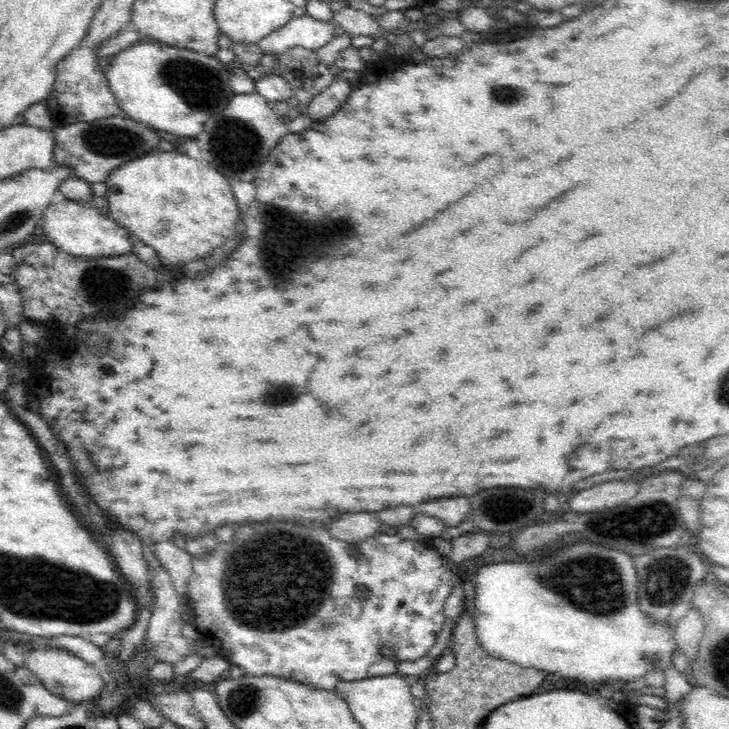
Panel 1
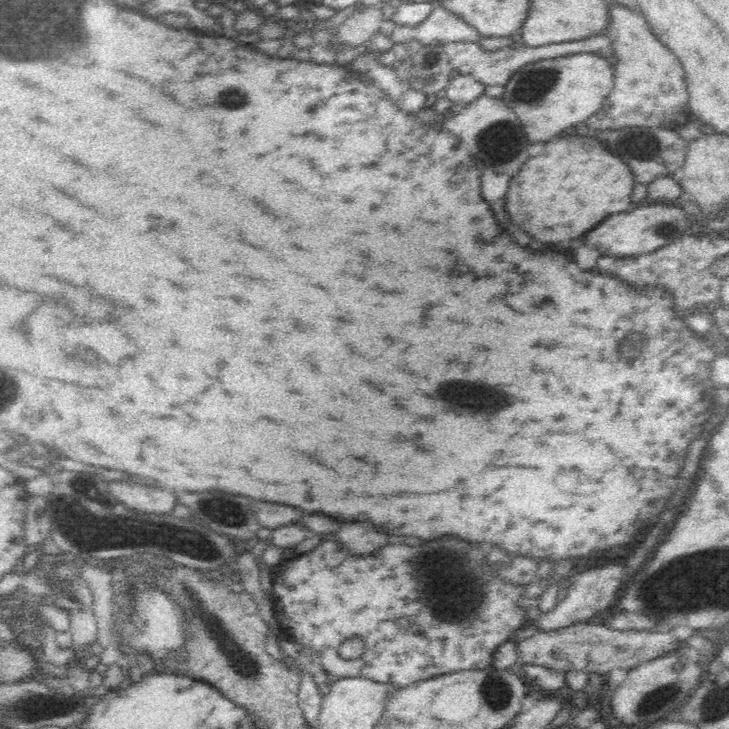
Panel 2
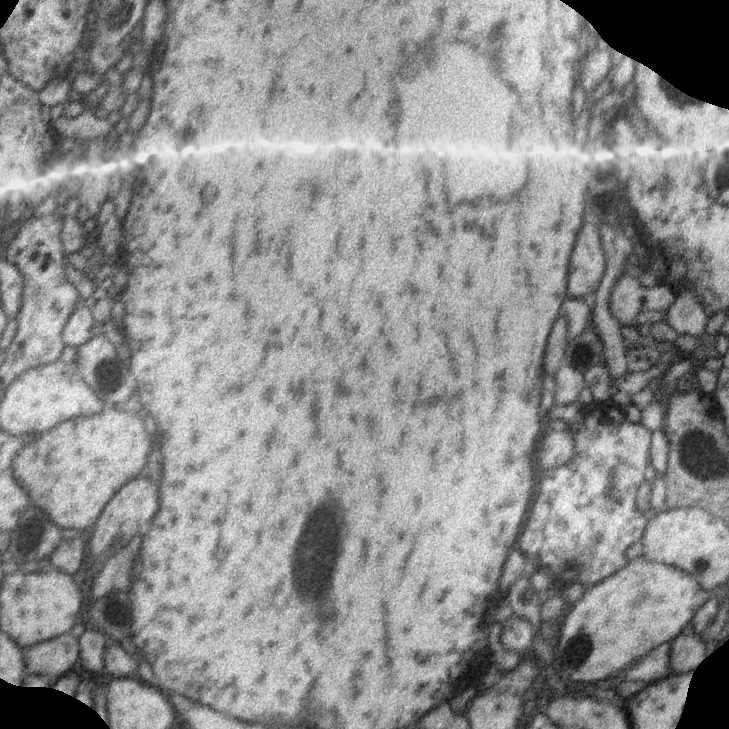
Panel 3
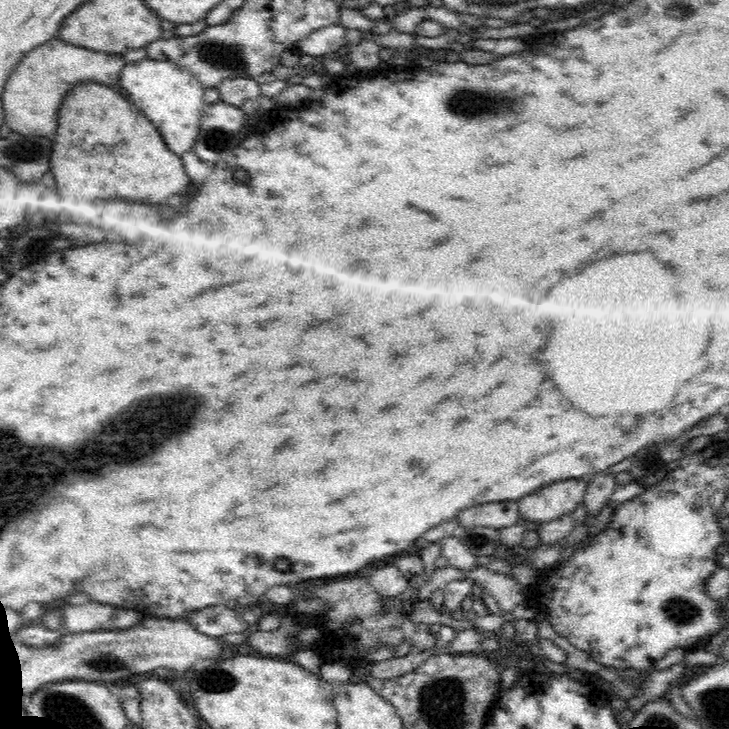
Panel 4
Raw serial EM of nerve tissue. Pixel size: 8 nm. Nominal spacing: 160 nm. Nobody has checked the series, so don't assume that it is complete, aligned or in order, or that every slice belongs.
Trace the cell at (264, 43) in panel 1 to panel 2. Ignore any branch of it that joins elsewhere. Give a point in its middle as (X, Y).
(440, 27)

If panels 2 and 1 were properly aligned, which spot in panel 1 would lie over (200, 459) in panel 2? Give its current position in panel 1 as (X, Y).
(528, 459)

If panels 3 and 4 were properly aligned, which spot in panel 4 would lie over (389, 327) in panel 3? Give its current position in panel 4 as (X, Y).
(411, 361)

